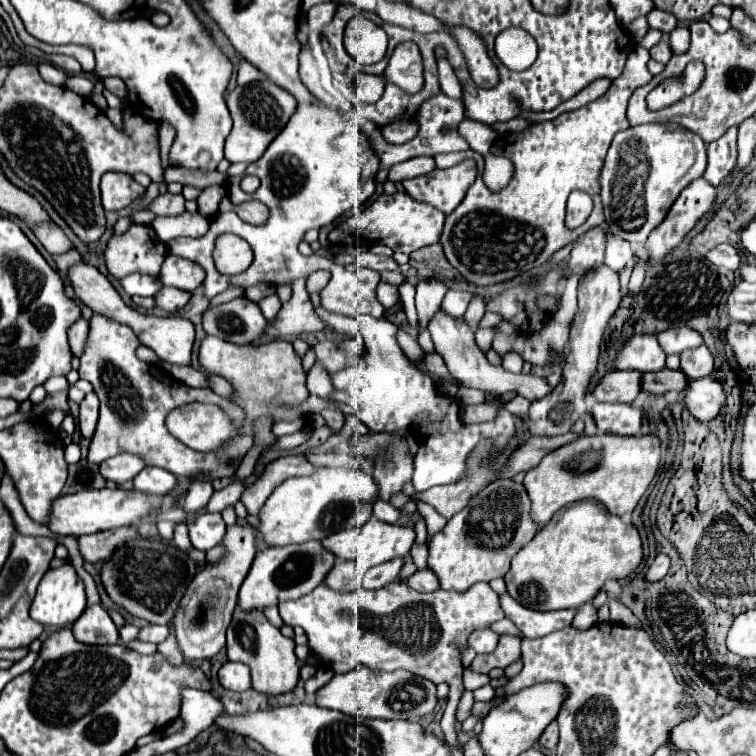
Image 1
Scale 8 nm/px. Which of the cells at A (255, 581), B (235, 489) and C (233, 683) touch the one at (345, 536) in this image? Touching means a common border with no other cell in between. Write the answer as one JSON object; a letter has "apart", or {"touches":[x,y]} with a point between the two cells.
{"A":{"touches":[328,550]},"B":"apart","C":"apart"}

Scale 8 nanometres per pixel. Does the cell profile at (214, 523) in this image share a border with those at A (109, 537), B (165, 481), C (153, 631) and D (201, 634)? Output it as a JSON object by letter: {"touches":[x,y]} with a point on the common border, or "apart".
{"A":"apart","B":"apart","C":"apart","D":{"touches":[223,534]}}

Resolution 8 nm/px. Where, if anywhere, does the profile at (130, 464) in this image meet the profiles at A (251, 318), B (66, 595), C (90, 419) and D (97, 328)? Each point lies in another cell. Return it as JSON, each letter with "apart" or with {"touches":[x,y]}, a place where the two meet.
{"A":"apart","B":"apart","C":"apart","D":{"touches":[126,452]}}

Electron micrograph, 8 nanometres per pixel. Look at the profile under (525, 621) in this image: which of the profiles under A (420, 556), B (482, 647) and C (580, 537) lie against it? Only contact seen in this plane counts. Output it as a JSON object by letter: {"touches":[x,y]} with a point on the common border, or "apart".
{"A":"apart","B":"apart","C":{"touches":[534,608]}}

